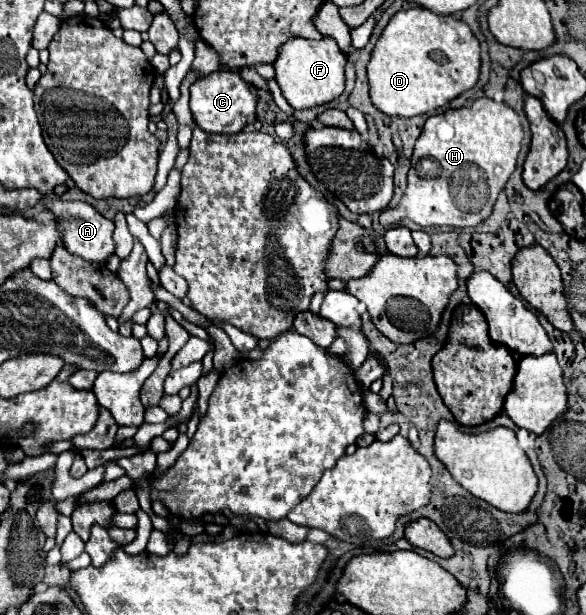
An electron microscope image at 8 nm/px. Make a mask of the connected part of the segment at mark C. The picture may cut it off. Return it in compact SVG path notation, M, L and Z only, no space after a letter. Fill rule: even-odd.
M216 70L190 86L190 110L196 126L206 132L238 134L246 126L248 118L252 118L256 112L256 94L252 92L252 86L240 78L238 72Z

